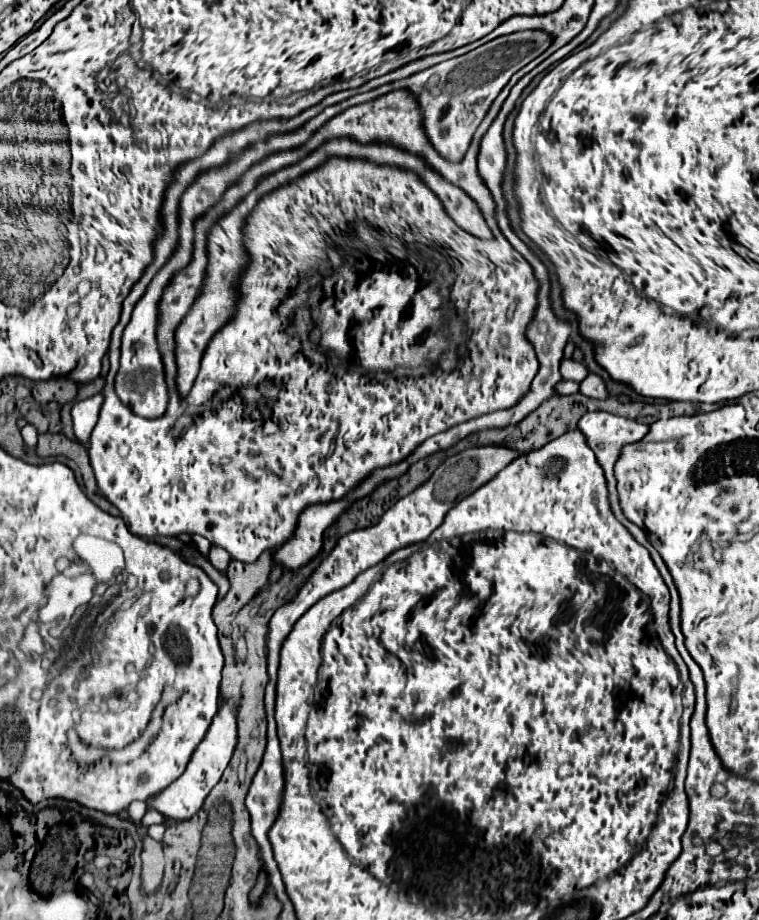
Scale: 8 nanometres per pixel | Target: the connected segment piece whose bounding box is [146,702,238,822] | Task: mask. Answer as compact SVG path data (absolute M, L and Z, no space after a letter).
M224 702L218 710L218 714L214 716L204 740L198 744L198 748L194 750L184 774L172 782L172 786L168 786L166 790L162 790L160 794L156 794L154 798L150 798L146 804L148 808L160 812L164 818L170 818L174 822L184 822L190 820L200 808L204 798L208 796L208 792L218 784L218 780L222 778L222 772L226 770L232 752L236 748L238 742L238 732L236 732L236 712L232 710L232 706L228 702Z

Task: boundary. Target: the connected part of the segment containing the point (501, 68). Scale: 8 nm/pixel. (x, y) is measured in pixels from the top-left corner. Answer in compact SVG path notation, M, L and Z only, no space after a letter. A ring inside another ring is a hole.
M536 30L500 36L464 56L440 62L424 72L418 72L418 88L430 88L426 100L420 100L420 114L424 116L424 134L434 150L448 162L464 158L472 140L472 132L482 122L490 104L510 80L510 76L540 56L550 46L548 34ZM432 104L432 108L430 108ZM430 108L430 110L428 110Z

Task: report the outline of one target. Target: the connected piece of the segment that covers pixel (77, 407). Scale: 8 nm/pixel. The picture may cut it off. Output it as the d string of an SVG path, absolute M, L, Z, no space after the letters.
M96 394L92 398L86 398L82 402L76 402L72 408L72 418L74 418L74 434L76 438L88 446L88 434L92 432L92 426L96 426L96 418L100 412L100 406L104 402L102 394Z

